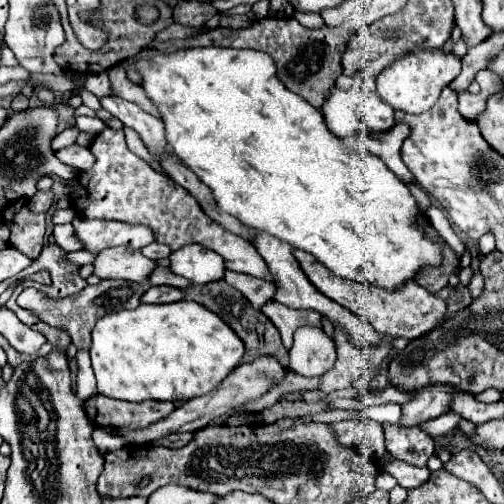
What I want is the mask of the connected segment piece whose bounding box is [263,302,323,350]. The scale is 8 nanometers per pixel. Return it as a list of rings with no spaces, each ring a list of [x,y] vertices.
[[[267,302],[263,306],[263,314],[275,324],[275,328],[281,334],[283,346],[287,350],[291,348],[291,340],[293,340],[293,334],[295,334],[297,328],[301,328],[301,326],[323,328],[321,316],[317,312],[313,312],[313,310],[293,310],[293,308],[279,304],[279,302]]]

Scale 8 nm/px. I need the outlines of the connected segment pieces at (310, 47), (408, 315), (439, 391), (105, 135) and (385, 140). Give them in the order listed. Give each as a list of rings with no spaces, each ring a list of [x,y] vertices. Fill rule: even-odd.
[[[359,16],[349,18],[343,26],[331,28],[325,26],[323,30],[311,30],[301,26],[297,20],[257,20],[253,28],[215,28],[213,32],[207,32],[197,38],[187,38],[185,48],[203,48],[203,46],[225,46],[225,48],[251,48],[261,50],[269,54],[277,66],[279,80],[295,94],[303,96],[309,104],[313,104],[317,110],[325,104],[329,98],[337,76],[341,74],[341,54],[347,48],[347,42],[351,34],[363,26],[363,20]]]
[[[293,250],[293,254],[295,254],[299,266],[303,268],[303,272],[307,274],[307,278],[313,282],[313,286],[319,292],[327,294],[333,302],[351,310],[355,316],[363,318],[379,334],[385,334],[385,336],[391,336],[391,338],[415,340],[415,338],[425,336],[427,332],[431,332],[431,330],[435,330],[435,328],[439,328],[447,322],[447,302],[443,298],[427,292],[425,288],[421,288],[415,282],[403,286],[401,290],[387,292],[383,288],[373,288],[373,286],[367,286],[367,284],[357,284],[353,280],[339,278],[331,270],[327,270],[323,264],[319,264],[307,252]]]
[[[433,384],[415,392],[413,400],[401,406],[403,416],[399,420],[399,426],[415,428],[427,420],[445,414],[451,404],[451,394],[453,394],[453,386],[445,386],[445,384]]]
[[[124,126],[123,132],[105,128],[93,138],[91,152],[95,154],[97,162],[93,164],[93,168],[89,168],[87,172],[79,172],[73,180],[67,182],[67,186],[71,190],[71,198],[73,198],[71,200],[73,208],[87,218],[145,224],[157,234],[157,242],[163,242],[173,250],[179,250],[187,244],[201,244],[201,246],[221,254],[225,258],[227,270],[273,282],[273,276],[271,276],[265,260],[255,250],[255,246],[251,242],[243,240],[241,236],[231,234],[217,222],[213,222],[187,190],[179,188],[179,184],[175,184],[169,176],[159,174],[164,170],[150,155],[139,135],[126,126]],[[79,190],[87,192],[85,200],[79,200],[79,196],[81,196]]]
[[[401,122],[401,124],[395,124],[387,134],[383,136],[371,136],[371,138],[365,138],[365,140],[359,140],[361,142],[361,148],[355,150],[355,152],[361,152],[361,150],[367,150],[375,156],[379,156],[387,168],[391,172],[395,172],[395,176],[399,180],[403,180],[405,184],[417,184],[415,176],[407,170],[407,166],[403,164],[401,160],[401,144],[403,140],[411,134],[411,128]]]

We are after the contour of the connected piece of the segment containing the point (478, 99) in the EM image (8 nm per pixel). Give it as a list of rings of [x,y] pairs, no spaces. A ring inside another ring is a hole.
[[[461,92],[459,94],[459,114],[465,120],[479,120],[479,116],[485,110],[487,96],[485,94],[471,94],[471,92]]]

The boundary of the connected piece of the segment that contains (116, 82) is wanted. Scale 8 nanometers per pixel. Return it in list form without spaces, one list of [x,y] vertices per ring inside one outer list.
[[[121,64],[109,68],[107,74],[109,74],[111,82],[113,82],[113,94],[117,94],[117,96],[121,96],[121,98],[125,98],[125,100],[129,100],[129,102],[135,102],[141,110],[147,110],[149,114],[161,118],[159,110],[157,110],[155,104],[149,100],[149,96],[145,94],[145,90],[143,90],[141,86],[135,86],[135,84],[127,78],[125,68],[123,68]]]

